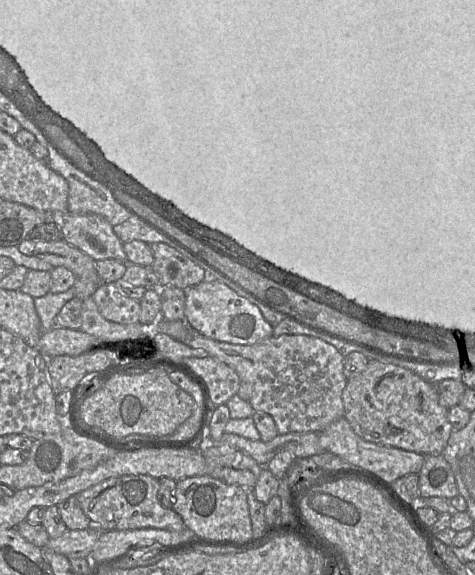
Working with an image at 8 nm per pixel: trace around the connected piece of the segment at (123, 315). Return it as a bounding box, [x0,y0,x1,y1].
[92,282,140,324]

